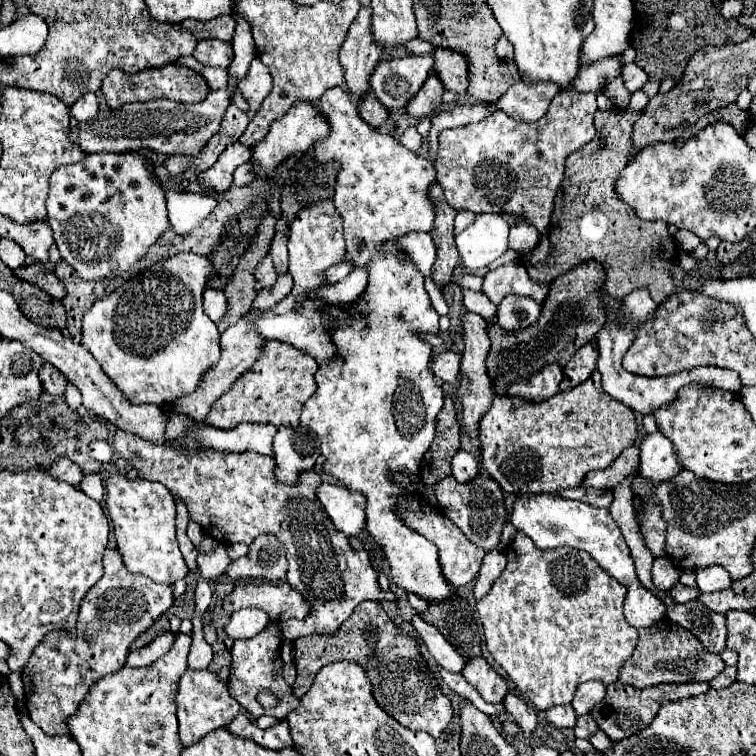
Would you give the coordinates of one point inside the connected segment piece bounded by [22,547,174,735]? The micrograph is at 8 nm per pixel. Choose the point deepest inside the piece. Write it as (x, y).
(122, 606)

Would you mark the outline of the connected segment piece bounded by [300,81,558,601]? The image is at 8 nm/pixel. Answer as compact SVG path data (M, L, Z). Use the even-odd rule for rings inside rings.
M538 81L538 83L516 83L508 93L504 93L494 107L486 105L476 105L476 103L466 103L466 105L456 105L450 111L442 111L432 117L432 129L428 135L430 141L430 159L422 159L416 153L404 149L398 145L396 139L390 135L382 135L376 129L372 129L366 121L360 119L356 105L352 103L348 91L344 87L334 87L324 91L324 95L316 101L320 107L322 117L330 125L330 133L326 139L318 141L314 151L320 161L336 159L342 163L342 169L338 173L336 181L336 209L340 213L346 213L346 261L352 263L354 267L366 267L368 269L368 287L356 299L354 303L348 303L346 311L352 317L352 323L348 325L336 325L334 331L330 331L330 341L338 349L338 357L322 363L320 371L316 373L316 383L318 391L304 403L302 407L302 417L300 423L306 429L314 429L322 441L322 455L326 459L324 471L328 471L340 485L352 491L362 491L368 499L366 505L366 527L370 537L380 545L384 551L388 563L390 563L390 577L392 581L402 587L404 591L416 593L426 601L440 601L452 595L452 585L448 585L440 573L438 557L436 557L436 545L432 545L426 537L416 533L414 529L406 527L396 511L396 497L410 493L410 491L420 491L418 487L412 485L396 485L388 481L388 473L392 469L408 471L410 475L418 473L420 461L424 453L428 451L432 439L434 439L434 425L436 425L436 415L442 409L442 399L444 393L438 387L432 371L430 371L430 343L422 339L424 333L438 331L438 313L434 311L430 297L424 289L424 275L416 269L412 257L396 245L396 239L410 231L424 231L428 233L432 229L434 221L434 207L428 199L428 187L430 181L436 179L432 159L436 157L438 149L438 135L440 131L448 127L460 127L468 123L478 123L486 119L494 109L502 109L510 117L516 117L518 121L532 123L538 121L546 111L552 101L552 97L558 93L556 83L550 81ZM404 253L406 261L400 261L398 255Z

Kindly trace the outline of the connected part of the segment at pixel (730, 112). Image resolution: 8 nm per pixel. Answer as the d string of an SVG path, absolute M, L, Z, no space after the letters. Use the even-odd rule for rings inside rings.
M732 103L732 105L726 105L722 109L716 109L716 111L708 113L708 115L704 115L704 117L700 117L700 121L696 121L696 125L692 125L692 129L684 131L684 135L678 139L678 143L686 141L688 137L692 137L694 133L698 133L700 129L708 127L712 121L728 121L734 129L738 129L740 133L744 133L744 129L748 127L748 121L752 121L752 119L746 115L746 111L742 111L736 103Z

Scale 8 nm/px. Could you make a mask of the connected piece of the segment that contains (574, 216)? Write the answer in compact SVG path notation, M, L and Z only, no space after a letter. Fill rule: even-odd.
M632 109L596 111L596 137L566 157L566 173L556 193L550 225L552 251L544 263L528 267L532 279L550 283L556 279L556 275L570 271L578 263L596 259L604 265L604 291L610 297L626 297L634 289L648 287L652 299L656 303L662 303L672 295L672 289L680 289L686 273L682 273L678 267L676 243L670 239L664 221L640 221L634 209L624 205L624 201L620 201L614 191L620 169L624 169L624 165L628 165L634 155L630 141L632 127L638 117L640 113ZM602 139L604 147L600 147Z

